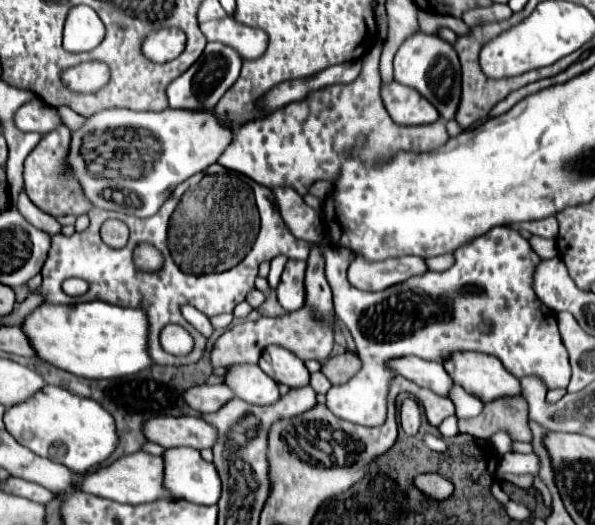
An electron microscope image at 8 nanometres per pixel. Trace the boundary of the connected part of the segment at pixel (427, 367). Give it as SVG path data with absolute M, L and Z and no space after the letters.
M410 355L404 359L396 359L396 363L392 363L392 369L396 371L396 375L414 379L414 383L418 383L420 387L428 387L442 397L450 397L450 391L454 387L452 377L446 373L442 363L424 361Z

